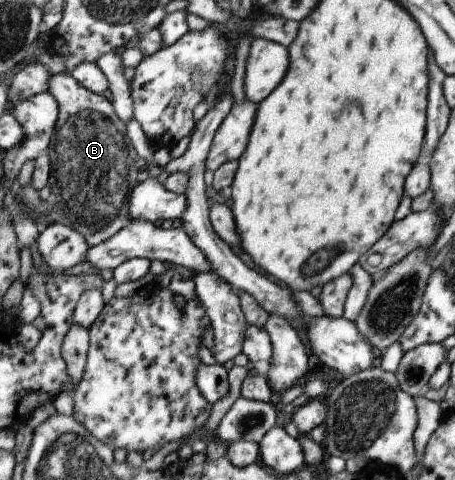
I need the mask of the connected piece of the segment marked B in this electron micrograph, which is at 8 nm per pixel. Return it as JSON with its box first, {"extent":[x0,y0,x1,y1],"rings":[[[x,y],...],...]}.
{"extent":[47,71,140,248],"rings":[[[67,71],[56,74],[51,78],[49,92],[57,98],[60,105],[60,116],[57,120],[55,135],[53,136],[52,144],[47,149],[47,153],[52,159],[52,175],[51,179],[49,179],[49,183],[47,183],[50,188],[51,199],[60,210],[60,213],[64,216],[65,223],[78,229],[86,237],[87,241],[89,241],[89,245],[92,248],[113,238],[114,235],[117,235],[125,226],[131,223],[130,201],[134,196],[136,187],[139,185],[139,181],[137,181],[139,169],[137,169],[135,161],[140,158],[140,155],[133,145],[132,139],[128,135],[126,123],[120,117],[117,117],[115,107],[113,107],[113,103],[107,93],[97,94],[93,93],[93,91],[89,91],[89,89],[82,87],[80,83],[77,83],[77,79]]]}

